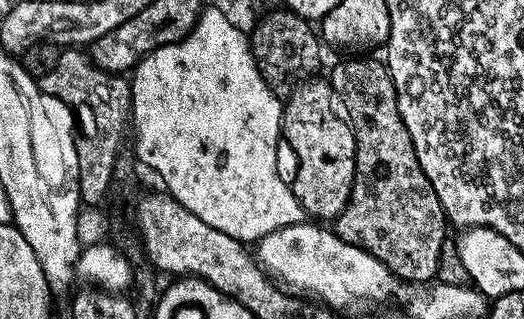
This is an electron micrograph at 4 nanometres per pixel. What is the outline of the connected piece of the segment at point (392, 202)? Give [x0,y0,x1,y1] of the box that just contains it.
[331,55,447,283]

